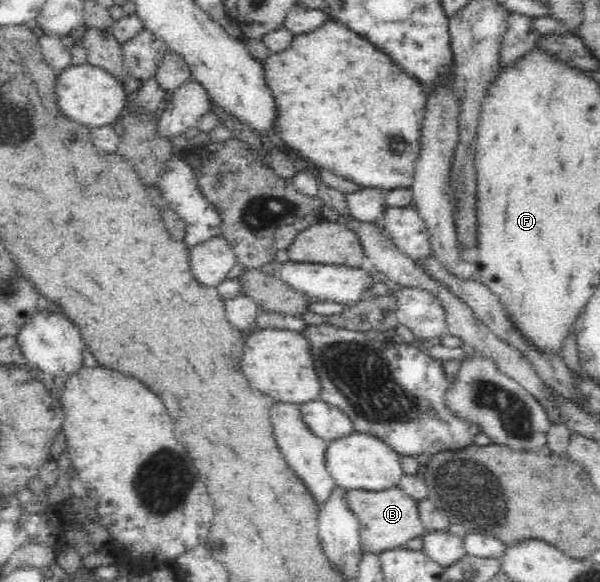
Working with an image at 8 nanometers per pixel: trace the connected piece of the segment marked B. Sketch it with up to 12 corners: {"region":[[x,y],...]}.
{"region":[[396,487],[347,489],[362,552],[405,547],[425,531]]}

